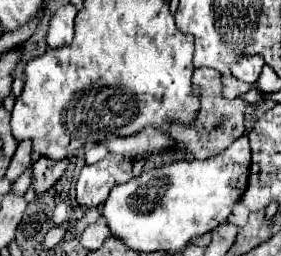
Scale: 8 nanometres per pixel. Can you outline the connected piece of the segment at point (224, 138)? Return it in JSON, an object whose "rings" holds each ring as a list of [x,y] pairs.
{"rings":[[[196,68],[194,70],[194,84],[198,86],[200,92],[200,112],[198,118],[190,124],[190,126],[182,126],[182,124],[174,124],[170,128],[170,136],[172,140],[176,140],[178,144],[182,144],[194,158],[198,160],[206,160],[214,154],[224,152],[236,138],[240,138],[244,134],[244,116],[246,110],[254,110],[256,104],[250,104],[246,100],[238,98],[224,98],[222,96],[222,74],[214,68]]]}

